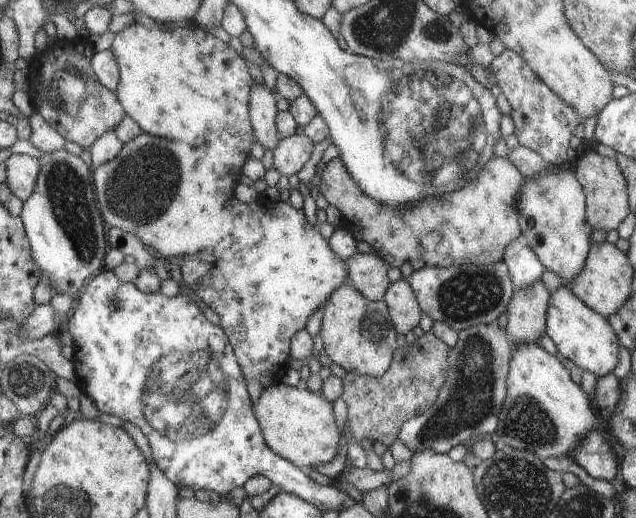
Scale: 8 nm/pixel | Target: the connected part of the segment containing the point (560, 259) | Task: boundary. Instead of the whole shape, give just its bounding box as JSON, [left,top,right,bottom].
[517,166,593,288]

